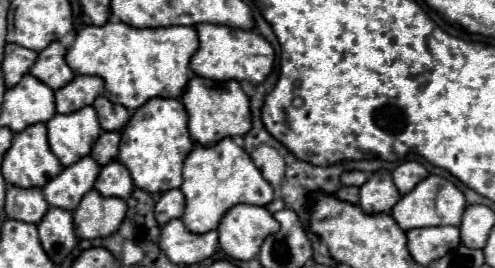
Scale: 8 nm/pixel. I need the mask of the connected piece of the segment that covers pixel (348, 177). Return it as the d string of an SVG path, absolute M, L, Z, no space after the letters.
M344 171L342 177L340 177L342 185L352 183L352 185L358 185L358 187L360 187L360 183L364 183L364 179L368 179L368 175L364 175L362 171Z

